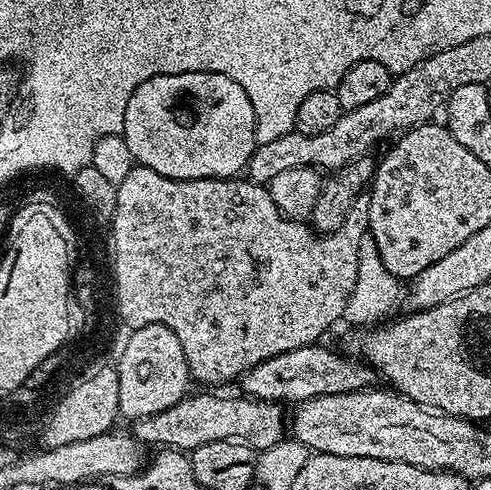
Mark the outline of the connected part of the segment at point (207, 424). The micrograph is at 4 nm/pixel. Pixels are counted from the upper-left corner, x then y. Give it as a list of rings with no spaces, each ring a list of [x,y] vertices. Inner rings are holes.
[[[191,393],[177,401],[175,405],[169,406],[163,412],[153,413],[151,416],[145,416],[144,419],[134,420],[133,427],[135,428],[133,428],[133,434],[140,443],[144,445],[152,443],[155,449],[164,447],[190,453],[209,441],[233,439],[241,443],[247,443],[256,452],[260,452],[277,445],[285,438],[285,415],[283,419],[283,410],[285,410],[285,407],[281,402],[267,403],[263,399],[244,397],[239,393],[236,393],[235,396],[193,395]]]

